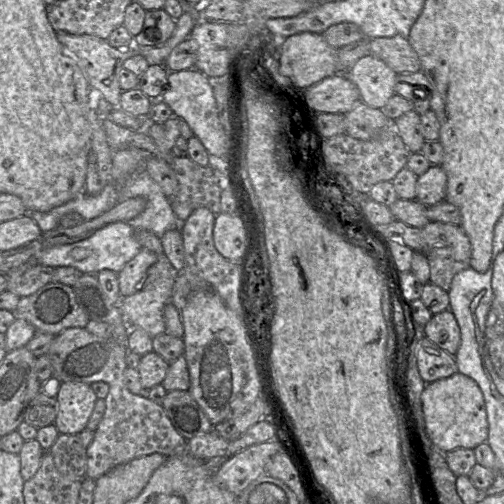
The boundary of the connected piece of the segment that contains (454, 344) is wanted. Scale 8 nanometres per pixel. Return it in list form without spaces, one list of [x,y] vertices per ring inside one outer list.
[[[445,310],[434,314],[424,327],[425,337],[452,356],[460,345],[460,328],[454,314]]]

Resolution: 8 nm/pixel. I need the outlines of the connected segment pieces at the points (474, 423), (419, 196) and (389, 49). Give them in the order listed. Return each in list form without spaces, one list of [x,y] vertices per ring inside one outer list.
[[[456,372],[450,377],[426,383],[421,395],[425,427],[435,448],[443,453],[455,449],[475,449],[488,438],[489,424],[483,393],[470,377]]]
[[[441,166],[431,167],[416,182],[416,200],[425,206],[436,205],[446,198],[447,176]]]
[[[401,35],[372,38],[369,47],[369,54],[381,59],[397,74],[421,70],[419,57],[408,38]]]

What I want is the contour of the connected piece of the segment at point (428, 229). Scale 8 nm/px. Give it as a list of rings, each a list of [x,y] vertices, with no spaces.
[[[429,222],[421,229],[423,253],[430,266],[430,282],[449,291],[454,276],[470,267],[471,244],[461,226],[442,222]]]

